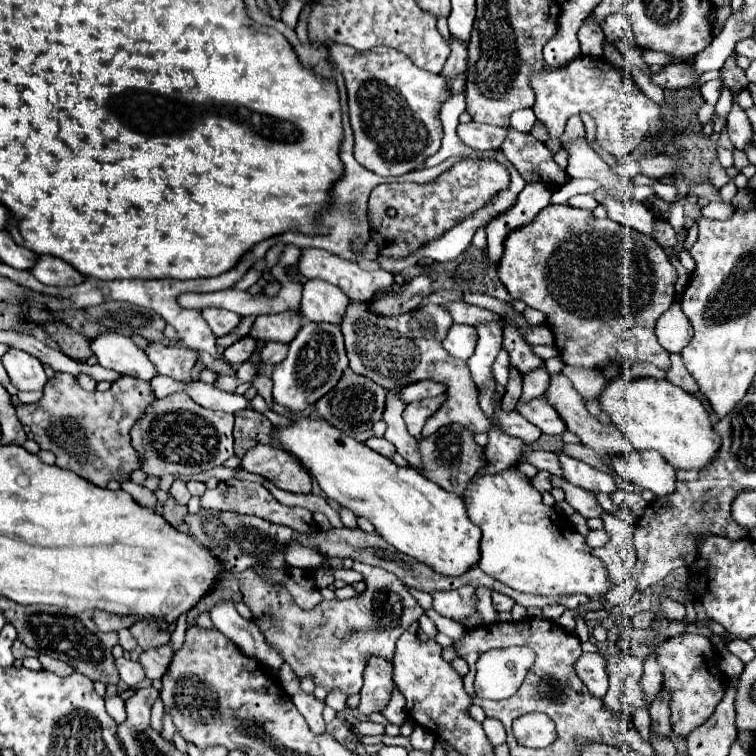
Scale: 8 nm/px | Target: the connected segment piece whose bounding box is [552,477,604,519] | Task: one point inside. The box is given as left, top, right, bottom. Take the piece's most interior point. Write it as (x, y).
(584, 502)

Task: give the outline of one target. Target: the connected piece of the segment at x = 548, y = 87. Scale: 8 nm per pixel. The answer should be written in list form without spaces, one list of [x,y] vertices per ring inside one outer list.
[[[578,55],[564,67],[530,73],[530,87],[536,93],[536,103],[532,109],[538,121],[548,127],[552,139],[546,145],[550,145],[554,151],[558,151],[558,139],[564,133],[566,121],[580,113],[588,113],[594,119],[596,143],[616,159],[632,157],[642,141],[648,141],[648,149],[652,151],[654,141],[660,139],[664,131],[660,107],[636,87],[626,69],[614,67],[604,57],[594,59],[590,55]]]

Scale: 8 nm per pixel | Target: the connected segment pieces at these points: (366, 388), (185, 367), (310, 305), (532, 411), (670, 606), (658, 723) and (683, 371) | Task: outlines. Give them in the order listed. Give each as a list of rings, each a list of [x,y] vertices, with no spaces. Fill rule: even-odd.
[[[350,367],[342,373],[342,379],[338,381],[336,389],[330,389],[320,401],[316,401],[316,413],[326,419],[332,427],[340,431],[366,431],[372,429],[372,425],[382,417],[384,413],[384,397],[386,389],[376,385],[364,375],[356,375]]]
[[[152,343],[146,349],[146,355],[156,365],[160,375],[168,375],[184,383],[190,381],[192,367],[198,361],[198,351],[178,345],[162,345],[162,343]]]
[[[310,279],[304,283],[302,293],[302,315],[314,323],[334,323],[340,325],[350,299],[334,285],[320,279]]]
[[[544,395],[530,399],[528,403],[518,403],[516,411],[520,411],[544,435],[562,435],[566,431],[562,417],[556,413],[556,409],[548,403]]]
[[[662,597],[662,599],[660,599],[660,613],[662,613],[666,619],[670,619],[670,621],[682,621],[682,619],[686,617],[684,605],[682,605],[682,603],[676,603],[676,601],[668,599],[668,597]]]
[[[662,689],[658,695],[656,695],[656,699],[654,699],[654,703],[650,705],[650,717],[652,717],[652,729],[656,731],[656,733],[662,733],[662,735],[668,735],[670,733],[670,709],[668,709],[668,703],[670,701],[670,695]]]
[[[672,353],[672,355],[670,355],[670,361],[672,361],[672,367],[668,369],[666,379],[668,379],[672,385],[678,385],[678,387],[682,387],[682,389],[688,391],[688,393],[696,393],[696,391],[698,391],[698,383],[696,383],[696,379],[688,373],[688,369],[684,367],[682,357],[680,357],[678,353]]]

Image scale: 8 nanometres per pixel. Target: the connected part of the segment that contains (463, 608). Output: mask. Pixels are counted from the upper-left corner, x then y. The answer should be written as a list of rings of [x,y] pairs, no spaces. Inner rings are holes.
[[[466,585],[454,591],[438,591],[438,593],[430,593],[432,595],[432,607],[448,617],[448,619],[462,619],[462,617],[470,617],[476,611],[476,595],[474,595],[474,587]]]

